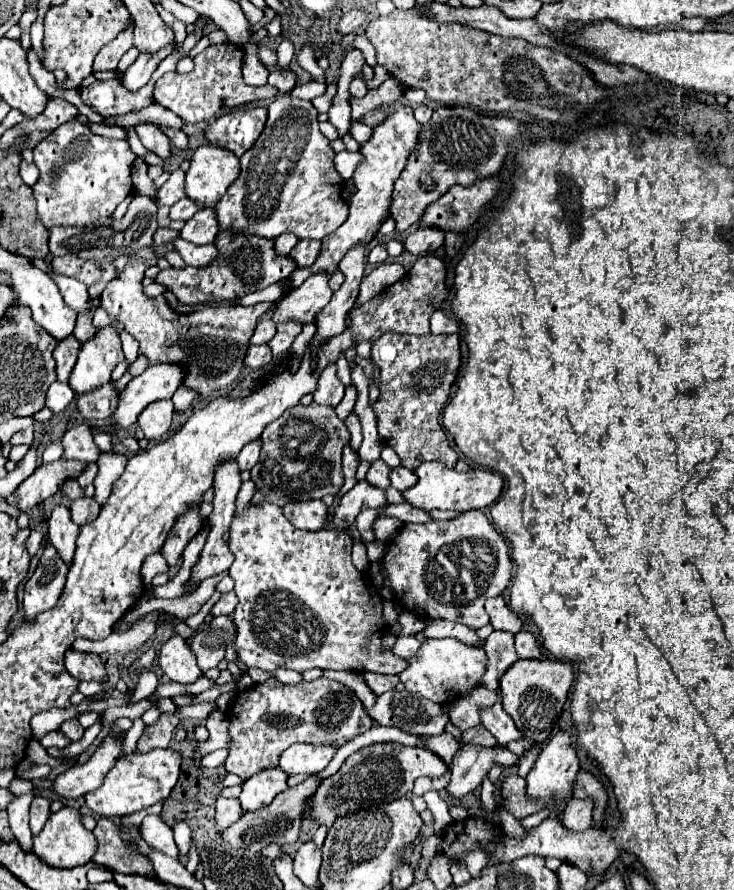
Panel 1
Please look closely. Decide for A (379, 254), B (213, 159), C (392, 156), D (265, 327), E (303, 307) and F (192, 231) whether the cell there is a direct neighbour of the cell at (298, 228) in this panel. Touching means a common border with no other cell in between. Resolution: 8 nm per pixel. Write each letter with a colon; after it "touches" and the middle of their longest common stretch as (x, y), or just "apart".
A: apart
B: touches (231, 182)
C: touches (341, 224)
D: apart
E: apart
F: touches (215, 217)

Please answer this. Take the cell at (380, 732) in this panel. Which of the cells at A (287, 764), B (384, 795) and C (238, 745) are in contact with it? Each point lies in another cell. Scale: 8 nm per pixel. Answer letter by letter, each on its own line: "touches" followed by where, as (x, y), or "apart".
A: touches (328, 763)
B: touches (367, 746)
C: touches (355, 736)

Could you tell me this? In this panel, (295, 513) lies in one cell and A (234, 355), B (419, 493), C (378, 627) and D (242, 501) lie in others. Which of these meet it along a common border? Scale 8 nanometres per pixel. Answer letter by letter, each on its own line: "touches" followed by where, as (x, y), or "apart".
A: apart
B: apart
C: touches (296, 525)
D: apart

